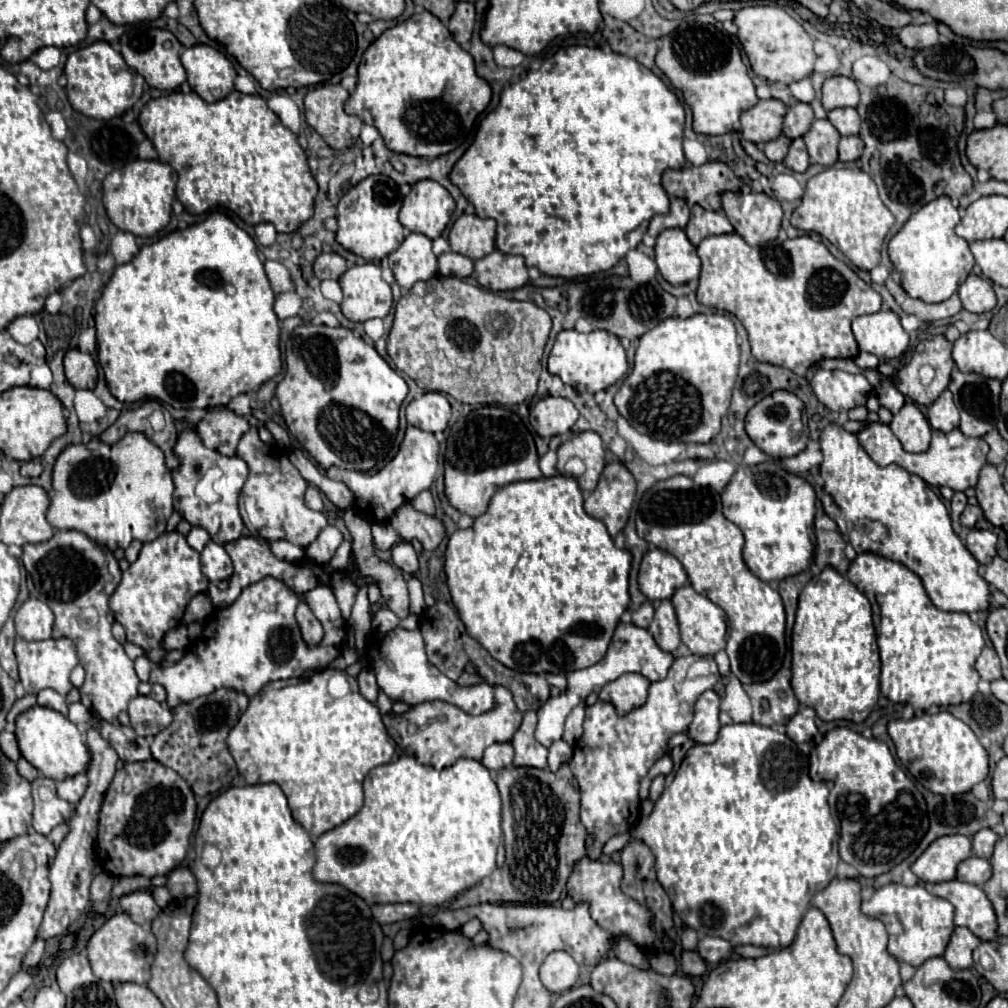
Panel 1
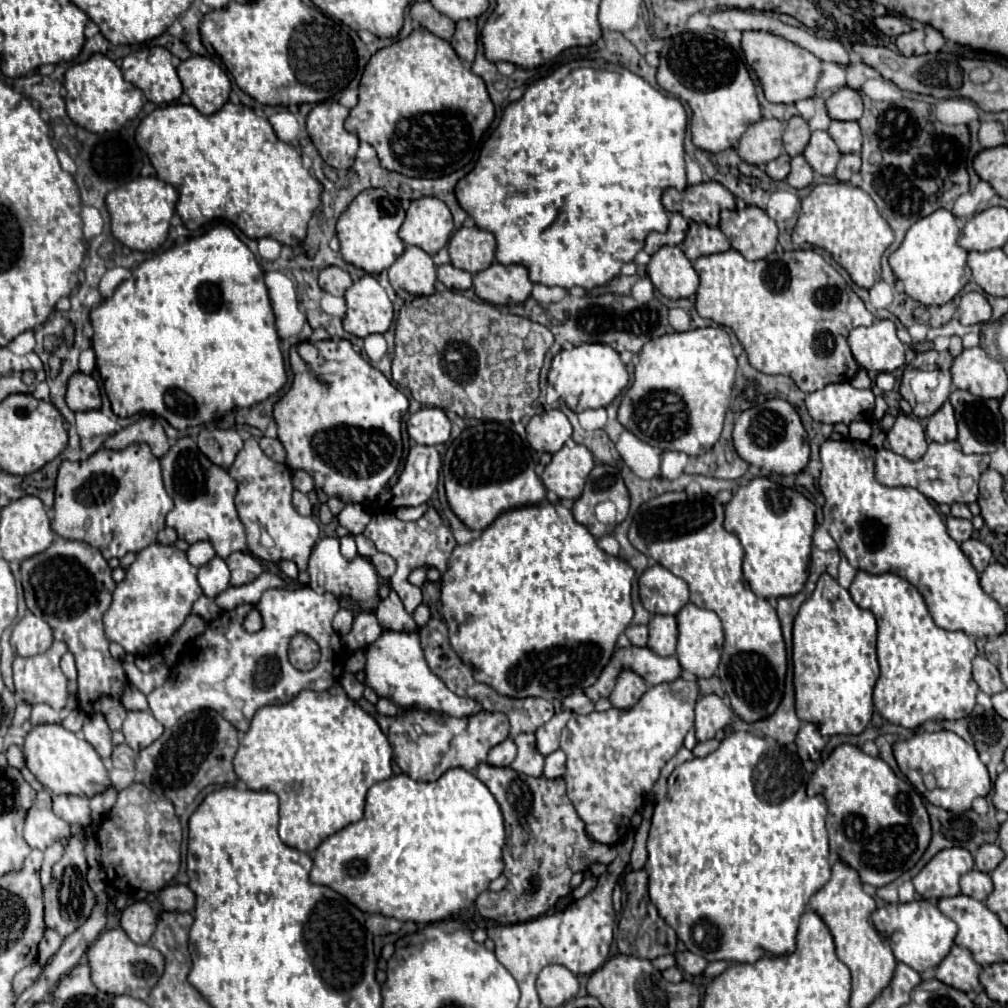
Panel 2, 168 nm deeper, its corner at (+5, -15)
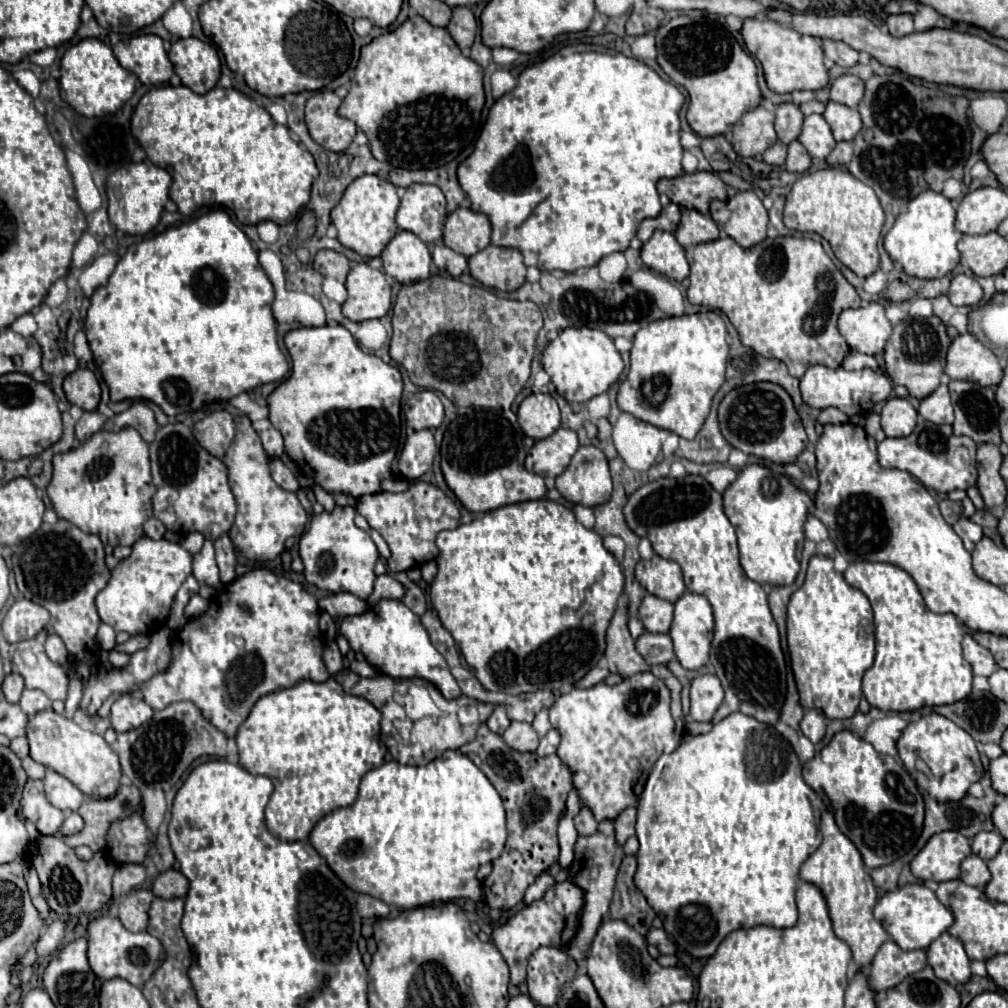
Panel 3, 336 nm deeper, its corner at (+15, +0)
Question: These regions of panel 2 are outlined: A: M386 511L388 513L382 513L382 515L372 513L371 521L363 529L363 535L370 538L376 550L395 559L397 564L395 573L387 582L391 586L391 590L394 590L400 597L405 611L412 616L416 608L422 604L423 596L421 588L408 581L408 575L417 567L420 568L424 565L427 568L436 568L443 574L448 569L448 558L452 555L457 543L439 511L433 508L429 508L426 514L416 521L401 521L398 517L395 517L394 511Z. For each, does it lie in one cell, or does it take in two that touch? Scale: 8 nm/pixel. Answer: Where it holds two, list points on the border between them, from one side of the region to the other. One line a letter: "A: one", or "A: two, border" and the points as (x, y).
A: one

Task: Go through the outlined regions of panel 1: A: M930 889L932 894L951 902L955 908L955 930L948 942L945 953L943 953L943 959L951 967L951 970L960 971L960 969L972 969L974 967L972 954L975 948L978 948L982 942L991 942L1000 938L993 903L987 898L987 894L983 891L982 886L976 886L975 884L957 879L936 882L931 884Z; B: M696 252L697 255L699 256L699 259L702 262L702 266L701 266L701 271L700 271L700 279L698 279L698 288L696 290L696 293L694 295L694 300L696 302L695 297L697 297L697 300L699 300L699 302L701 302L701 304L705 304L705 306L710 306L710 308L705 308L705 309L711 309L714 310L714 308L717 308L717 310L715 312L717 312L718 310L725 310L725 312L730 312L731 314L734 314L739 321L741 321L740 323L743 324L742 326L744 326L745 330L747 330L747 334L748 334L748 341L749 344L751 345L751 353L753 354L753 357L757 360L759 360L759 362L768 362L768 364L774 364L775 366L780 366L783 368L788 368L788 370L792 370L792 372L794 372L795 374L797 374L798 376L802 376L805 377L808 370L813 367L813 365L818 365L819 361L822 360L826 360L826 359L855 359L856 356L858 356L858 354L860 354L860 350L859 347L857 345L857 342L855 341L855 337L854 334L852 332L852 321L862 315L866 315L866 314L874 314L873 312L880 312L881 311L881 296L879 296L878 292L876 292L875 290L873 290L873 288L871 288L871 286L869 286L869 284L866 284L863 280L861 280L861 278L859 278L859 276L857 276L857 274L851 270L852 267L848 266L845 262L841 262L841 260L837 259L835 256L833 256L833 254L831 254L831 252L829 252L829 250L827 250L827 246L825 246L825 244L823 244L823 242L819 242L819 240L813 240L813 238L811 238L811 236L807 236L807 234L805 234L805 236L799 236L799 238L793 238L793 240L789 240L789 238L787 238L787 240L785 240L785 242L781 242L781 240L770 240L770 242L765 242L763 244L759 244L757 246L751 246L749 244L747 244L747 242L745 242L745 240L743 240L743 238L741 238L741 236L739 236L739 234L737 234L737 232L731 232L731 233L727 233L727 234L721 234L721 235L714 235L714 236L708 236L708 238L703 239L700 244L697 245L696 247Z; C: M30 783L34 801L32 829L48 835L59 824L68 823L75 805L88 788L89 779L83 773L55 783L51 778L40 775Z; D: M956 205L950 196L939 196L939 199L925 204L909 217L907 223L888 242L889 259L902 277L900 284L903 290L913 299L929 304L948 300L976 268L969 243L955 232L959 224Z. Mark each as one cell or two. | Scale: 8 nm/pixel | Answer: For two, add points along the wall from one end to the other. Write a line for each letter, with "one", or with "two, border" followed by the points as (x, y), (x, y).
A: two, border (955, 927), (964, 926), (970, 929), (982, 941)
B: one
C: two, border (56, 783), (56, 792), (74, 806)
D: one

